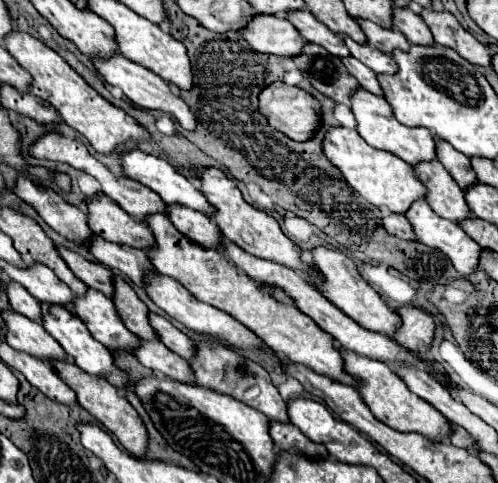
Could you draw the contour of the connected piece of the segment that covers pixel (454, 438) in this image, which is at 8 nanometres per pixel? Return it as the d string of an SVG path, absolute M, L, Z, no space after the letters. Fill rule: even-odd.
M453 424L453 434L451 434L451 444L459 446L459 448L473 448L473 440L469 440L469 434L463 428L457 428Z

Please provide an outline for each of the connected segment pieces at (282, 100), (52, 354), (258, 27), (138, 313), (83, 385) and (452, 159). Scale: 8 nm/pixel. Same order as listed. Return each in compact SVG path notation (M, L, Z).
M273 82L269 86L265 86L259 94L259 112L265 116L265 120L269 122L269 126L293 140L309 140L319 124L319 112L321 106L319 102L305 90L297 88L297 86L287 86L283 82Z
M5 312L7 344L17 352L27 352L39 360L67 360L63 346L39 324L17 312Z
M255 14L239 34L255 52L277 56L295 56L301 52L301 44L305 44L303 36L285 16L273 14Z
M113 276L115 280L115 296L113 302L117 304L117 312L121 312L121 318L125 320L125 326L141 336L141 340L159 340L157 332L149 324L149 308L139 300L135 290L119 276Z
M71 360L67 362L51 362L53 368L57 370L57 374L61 376L61 380L77 394L77 402L91 414L95 416L109 432L113 432L113 436L119 440L119 444L131 452L133 456L145 456L147 454L147 446L149 446L149 432L145 428L145 422L141 420L141 416L137 414L137 410L127 402L125 396L119 396L117 388L111 386L105 378L99 376L89 376L87 372L81 372L81 368L77 368Z
M437 140L437 160L449 170L449 174L455 178L455 182L461 188L467 188L469 184L477 182L477 176L469 164L469 158L463 152L457 152L449 142Z

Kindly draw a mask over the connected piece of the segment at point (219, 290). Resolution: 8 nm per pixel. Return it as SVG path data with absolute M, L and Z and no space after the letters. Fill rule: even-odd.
M149 216L147 224L151 226L157 240L157 248L147 252L157 272L181 282L197 300L229 312L241 324L253 328L253 332L257 332L257 336L261 336L261 340L265 340L269 348L281 352L287 360L303 364L331 380L339 380L341 384L357 388L359 382L349 372L345 372L345 360L335 346L335 338L321 330L313 318L305 316L297 308L285 308L283 304L277 304L267 292L261 292L247 274L239 272L237 266L229 264L229 260L219 252L193 244L193 240L181 234L167 216Z

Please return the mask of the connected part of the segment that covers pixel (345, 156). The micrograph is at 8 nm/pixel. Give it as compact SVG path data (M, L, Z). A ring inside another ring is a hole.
M331 126L323 138L323 154L325 158L341 170L345 180L371 204L377 208L387 208L391 212L403 214L413 200L419 200L425 196L423 184L413 176L413 170L409 164L405 164L399 156L377 150L369 146L355 130L345 128L345 126Z

